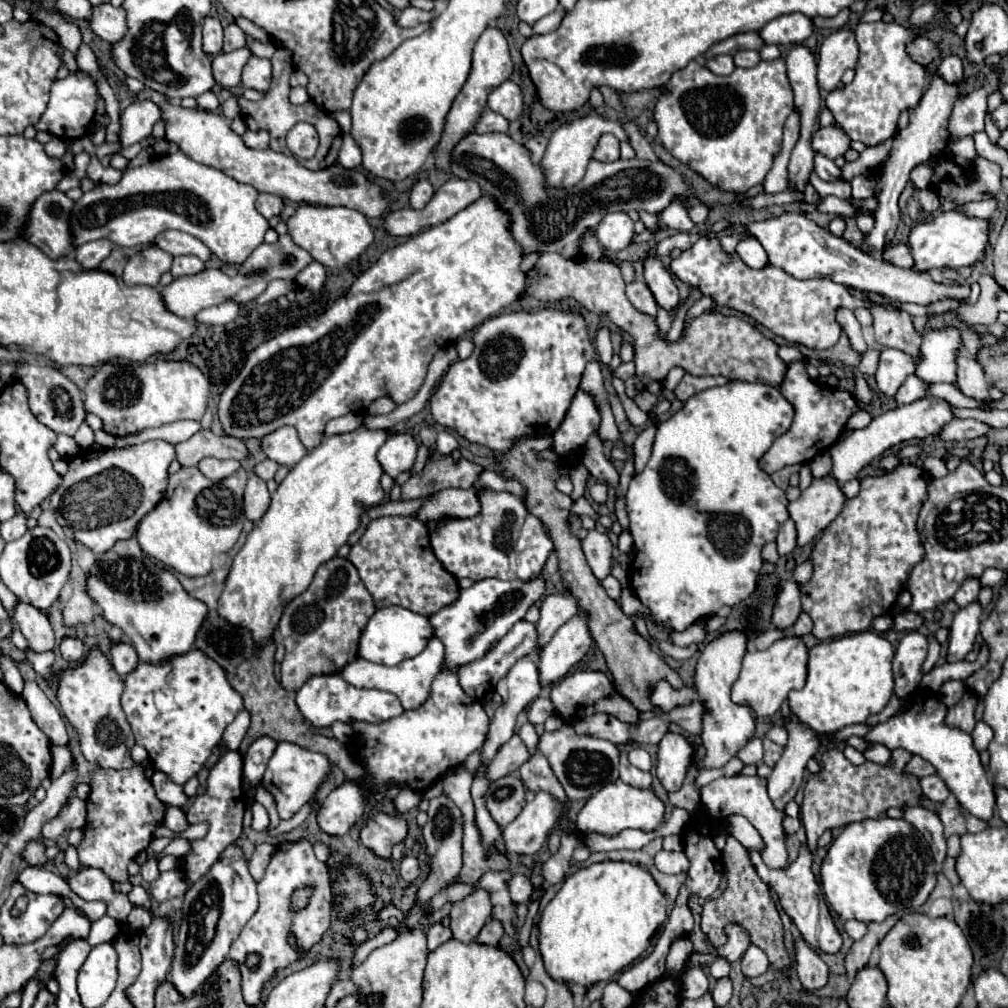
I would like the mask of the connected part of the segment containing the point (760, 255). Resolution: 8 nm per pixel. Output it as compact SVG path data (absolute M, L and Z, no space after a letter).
M744 239L738 243L736 253L740 255L740 259L750 265L752 269L762 269L768 265L768 253L764 251L764 247L760 245L758 239Z

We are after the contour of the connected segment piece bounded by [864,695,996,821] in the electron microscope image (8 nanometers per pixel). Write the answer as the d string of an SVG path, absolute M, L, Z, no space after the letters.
M912 695L912 705L908 711L892 717L886 723L872 727L864 735L864 739L870 743L880 743L890 751L900 747L924 757L936 767L938 775L944 779L948 789L956 795L956 799L968 813L972 813L978 819L990 821L994 815L994 803L996 803L994 787L986 777L986 769L980 763L972 737L962 729L948 727L944 717L946 717L946 705L940 703L938 695Z

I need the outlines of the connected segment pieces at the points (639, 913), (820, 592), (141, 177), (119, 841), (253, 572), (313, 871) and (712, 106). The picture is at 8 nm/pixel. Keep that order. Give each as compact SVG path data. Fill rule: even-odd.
M604 861L594 863L586 869L576 871L574 875L566 877L562 889L556 897L546 905L542 919L538 923L540 931L540 953L544 959L546 973L554 977L554 981L578 983L590 987L598 981L610 981L616 973L624 967L634 963L650 945L650 937L666 919L666 899L658 889L656 881L634 863L620 863L620 861Z
M900 463L894 471L866 477L860 481L858 497L844 503L840 515L824 529L822 537L812 549L814 575L802 585L802 609L814 621L812 635L820 641L834 639L850 633L872 629L872 621L878 615L890 611L898 593L906 587L906 579L912 567L924 559L924 547L916 531L916 517L928 495L928 475L914 465Z
M176 151L174 155L154 159L144 167L126 169L122 181L116 185L98 185L96 189L84 193L84 197L74 203L70 227L76 245L94 239L108 239L120 247L154 245L154 239L160 233L164 233L166 229L176 229L200 239L220 261L230 265L242 265L248 255L264 241L264 233L270 229L268 221L254 207L256 197L258 191L252 185L242 185L220 169L202 165L184 155L182 151Z
M134 765L132 769L122 769L122 771L98 769L92 775L90 787L92 787L92 793L88 797L88 823L84 827L84 841L78 847L80 865L102 869L112 881L128 881L126 867L154 839L154 829L164 821L166 805L156 797L150 779L144 775L144 771L138 765Z
M360 425L350 433L330 435L330 439L324 437L324 441L314 451L310 451L298 465L292 467L292 471L272 495L268 511L264 513L256 529L248 535L240 553L234 557L222 597L218 601L218 613L228 623L248 627L258 645L264 645L268 641L268 637L278 627L284 607L298 593L304 593L308 589L316 569L332 559L348 541L348 537L358 529L362 511L366 507L376 507L384 499L384 489L380 485L384 469L378 463L376 453L388 437L388 429L368 429L366 425Z
M302 839L290 843L290 849L276 849L270 865L266 867L264 879L258 883L260 907L244 925L240 937L234 941L230 949L230 959L240 965L242 973L242 993L244 1001L250 1007L260 1005L264 985L284 967L298 961L304 953L310 951L314 943L322 939L322 935L330 927L330 875L326 863L320 863L312 851L312 843ZM310 887L312 895L304 909L292 907L292 893L298 889ZM288 937L296 937L296 943L290 945Z
M690 61L684 69L678 69L664 85L664 93L658 97L652 119L658 125L658 137L664 149L700 173L708 183L722 191L744 193L754 185L760 185L772 167L776 153L782 147L782 127L792 113L792 87L786 77L786 61L760 61L756 67L738 67L732 75L720 77L706 69L702 63Z

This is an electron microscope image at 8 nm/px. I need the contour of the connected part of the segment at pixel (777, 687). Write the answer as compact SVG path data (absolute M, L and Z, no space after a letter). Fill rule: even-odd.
M798 637L780 639L764 651L748 651L740 677L732 685L732 701L736 705L748 705L756 717L772 717L786 701L788 691L802 689L802 685L806 683L806 663L808 649Z

